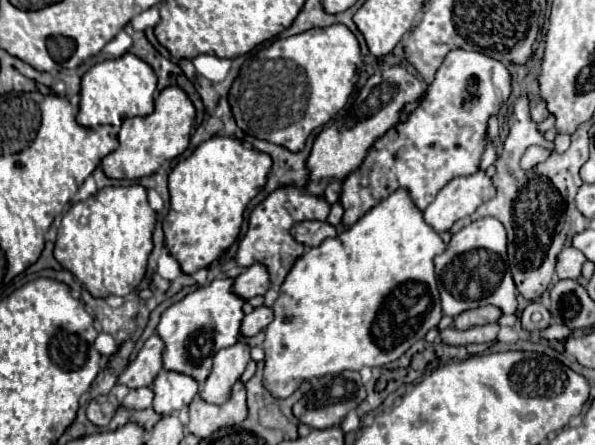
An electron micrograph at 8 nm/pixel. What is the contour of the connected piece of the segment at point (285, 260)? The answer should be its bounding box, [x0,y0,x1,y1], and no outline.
[235,187,329,289]

